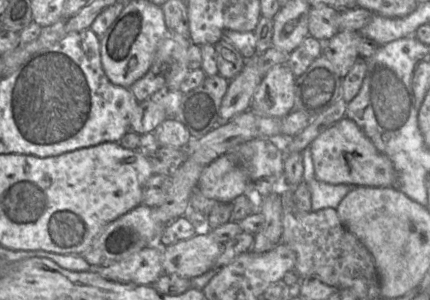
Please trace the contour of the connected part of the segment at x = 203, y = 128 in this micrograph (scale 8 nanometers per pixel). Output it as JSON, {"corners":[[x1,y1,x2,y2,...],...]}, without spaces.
{"corners":[[220,74,207,76,195,89,183,94,176,112,178,119,193,139,209,133,220,123,220,106,228,89,229,80]]}

